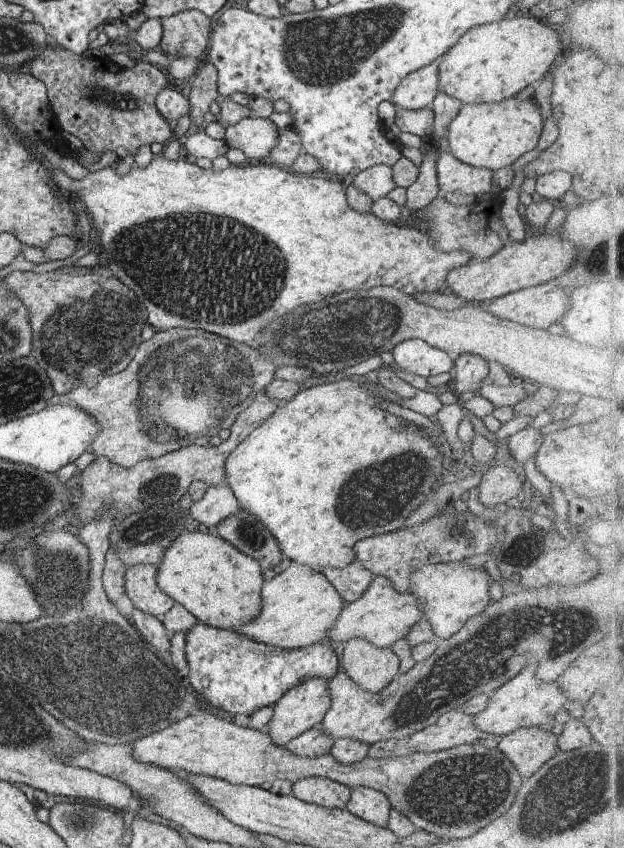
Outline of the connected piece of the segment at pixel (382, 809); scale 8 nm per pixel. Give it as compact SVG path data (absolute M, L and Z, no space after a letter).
M354 787L352 790L345 808L362 820L386 828L392 809L386 794L372 787Z

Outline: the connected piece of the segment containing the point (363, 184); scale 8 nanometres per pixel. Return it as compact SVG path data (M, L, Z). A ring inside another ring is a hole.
M386 164L374 165L358 172L355 177L348 179L347 183L353 183L358 190L366 192L373 201L387 196L397 187L393 178L393 170Z

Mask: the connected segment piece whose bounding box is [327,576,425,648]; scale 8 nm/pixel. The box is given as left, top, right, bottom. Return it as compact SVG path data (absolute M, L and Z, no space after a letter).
M375 577L374 582L358 600L347 603L342 609L338 620L328 630L327 641L339 647L350 638L364 638L372 646L391 647L398 640L405 638L414 625L424 618L424 610L416 594L411 591L398 592L388 578Z

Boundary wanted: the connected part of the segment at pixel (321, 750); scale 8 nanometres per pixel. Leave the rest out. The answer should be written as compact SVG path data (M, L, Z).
M316 726L296 736L290 742L286 742L284 747L296 756L304 756L313 760L315 757L329 754L334 743L334 738L326 736L324 730Z

